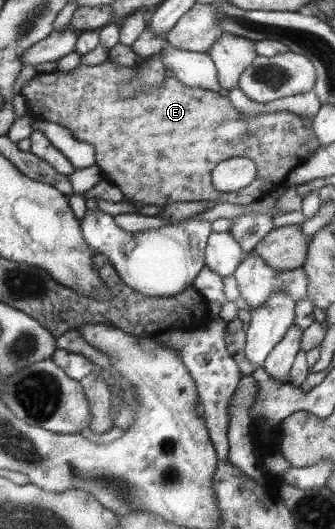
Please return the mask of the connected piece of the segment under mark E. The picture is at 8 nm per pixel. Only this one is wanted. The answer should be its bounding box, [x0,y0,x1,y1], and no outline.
[19,60,319,207]

